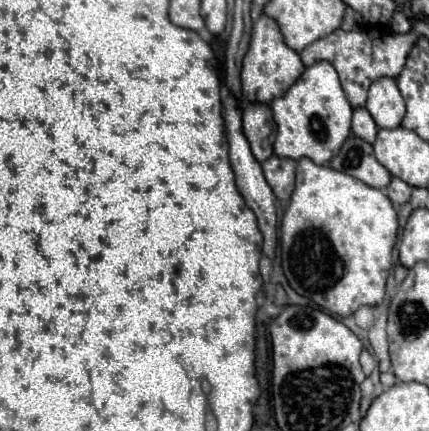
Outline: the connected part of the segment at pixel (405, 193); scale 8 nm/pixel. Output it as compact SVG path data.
M392 177L390 185L384 187L384 193L388 195L388 199L392 203L406 203L410 199L410 193L412 193L412 187L408 183L404 183L402 179L398 177Z

